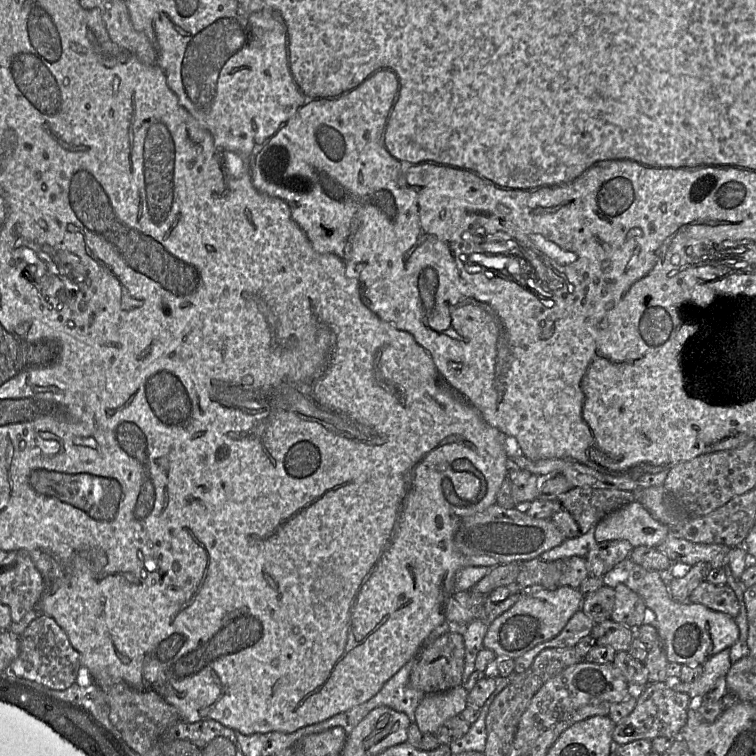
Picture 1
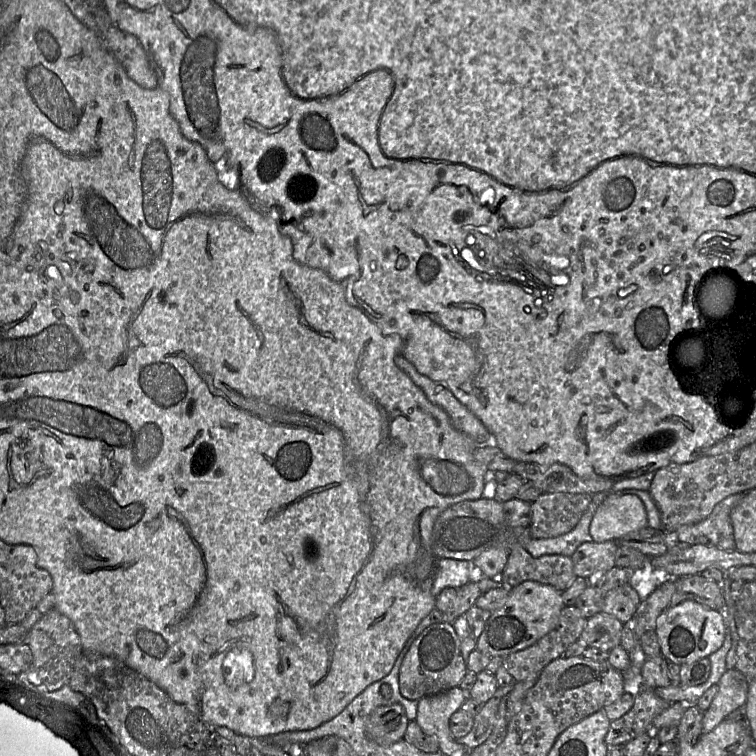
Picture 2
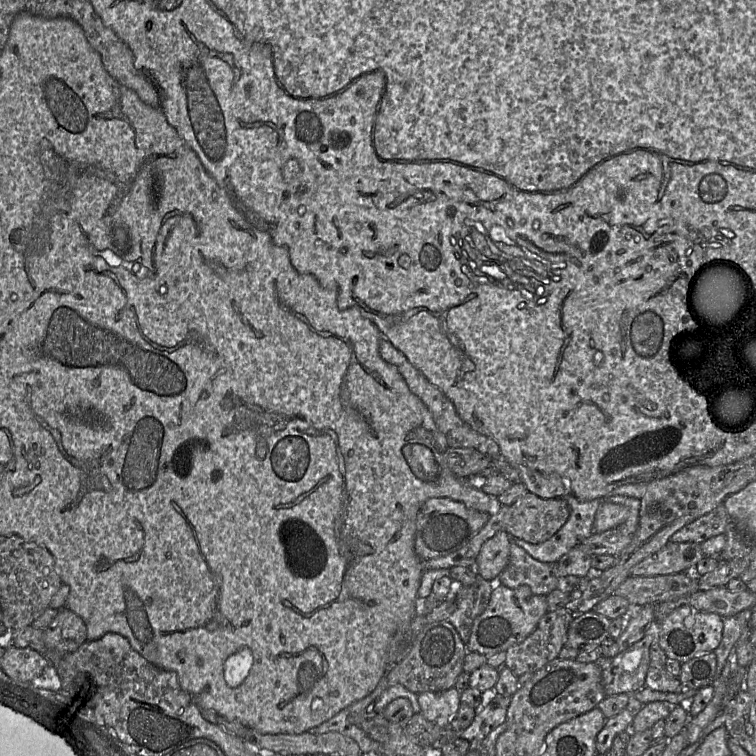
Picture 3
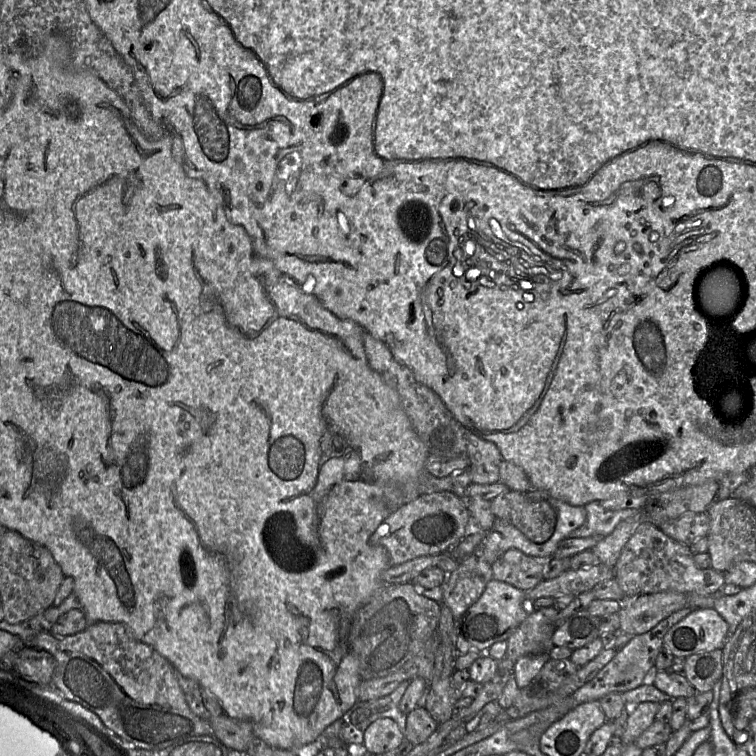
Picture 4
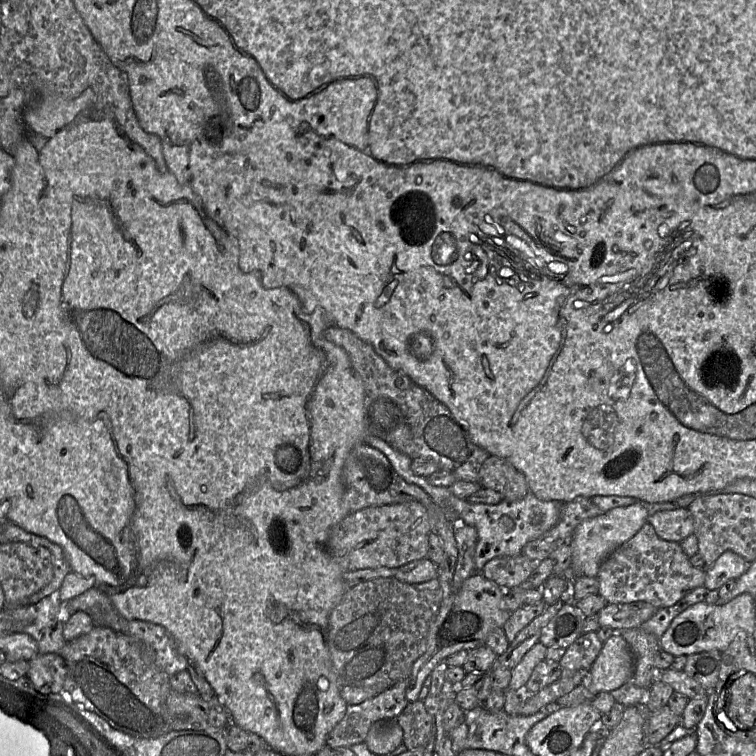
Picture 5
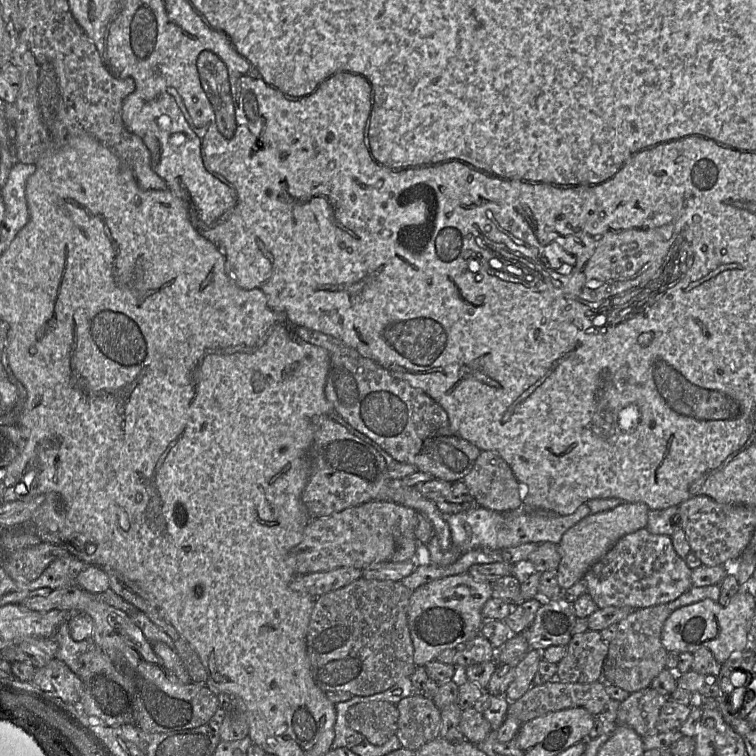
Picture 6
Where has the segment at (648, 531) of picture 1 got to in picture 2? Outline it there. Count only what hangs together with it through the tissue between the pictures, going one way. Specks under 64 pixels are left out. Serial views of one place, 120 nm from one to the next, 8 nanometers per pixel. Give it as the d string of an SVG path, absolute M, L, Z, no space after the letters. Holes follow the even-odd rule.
M611 494L597 508L589 532L593 542L603 543L619 541L647 526L646 509L637 496Z

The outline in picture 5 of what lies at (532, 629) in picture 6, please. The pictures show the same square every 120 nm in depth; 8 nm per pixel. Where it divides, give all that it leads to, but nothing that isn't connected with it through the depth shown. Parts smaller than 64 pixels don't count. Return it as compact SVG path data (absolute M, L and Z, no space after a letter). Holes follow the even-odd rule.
M564 602L541 630L539 642L549 647L566 649L583 634L586 616L574 602Z

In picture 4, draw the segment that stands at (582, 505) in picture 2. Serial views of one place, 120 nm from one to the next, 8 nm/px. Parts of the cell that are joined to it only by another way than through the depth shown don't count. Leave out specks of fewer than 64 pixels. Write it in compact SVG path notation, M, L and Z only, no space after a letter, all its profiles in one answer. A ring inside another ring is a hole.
M509 490L491 500L496 518L514 525L529 540L546 542L554 533L557 512L547 501L531 499L527 492Z

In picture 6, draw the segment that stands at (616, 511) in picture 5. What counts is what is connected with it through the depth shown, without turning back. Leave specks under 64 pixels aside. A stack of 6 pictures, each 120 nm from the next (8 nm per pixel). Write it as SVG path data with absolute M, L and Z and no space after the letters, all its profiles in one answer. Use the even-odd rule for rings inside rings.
M625 502L613 509L590 514L570 527L558 544L561 561L557 571L561 588L567 589L582 579L588 569L601 559L620 538L646 528L649 511L650 508L644 503Z

